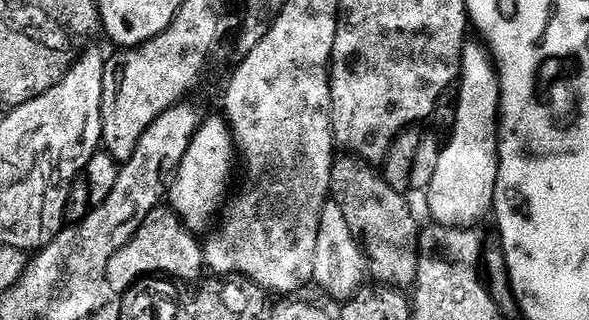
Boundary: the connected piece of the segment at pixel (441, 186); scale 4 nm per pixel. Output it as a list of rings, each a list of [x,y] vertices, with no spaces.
[[[474,39],[464,44],[458,89],[455,130],[451,133],[451,142],[442,146],[437,175],[433,175],[433,183],[425,191],[427,205],[439,220],[436,222],[443,227],[474,226],[474,221],[492,212],[495,203],[495,184],[499,174],[501,92],[499,70],[486,44],[478,45]]]

